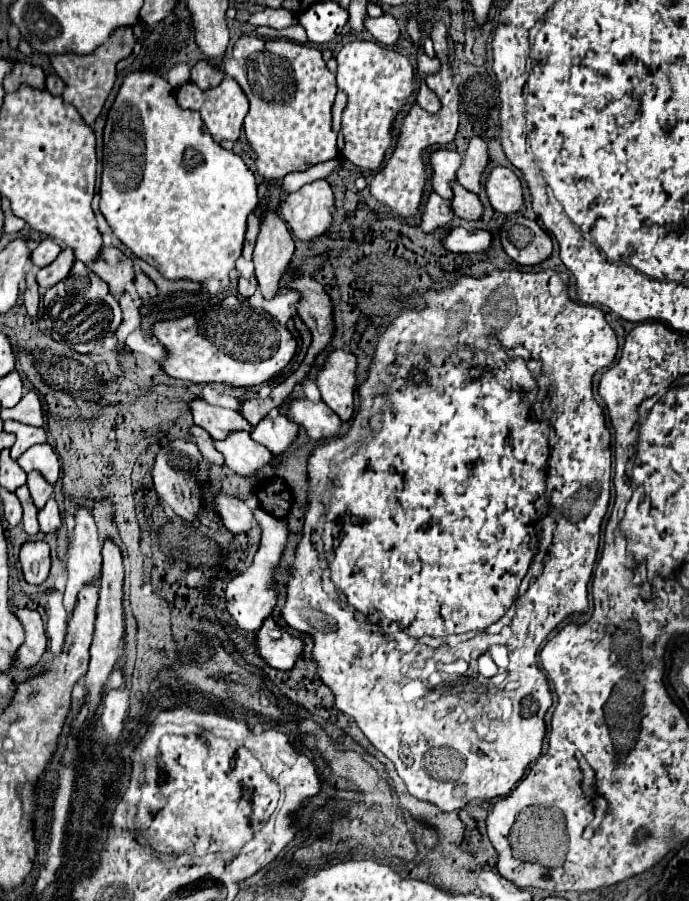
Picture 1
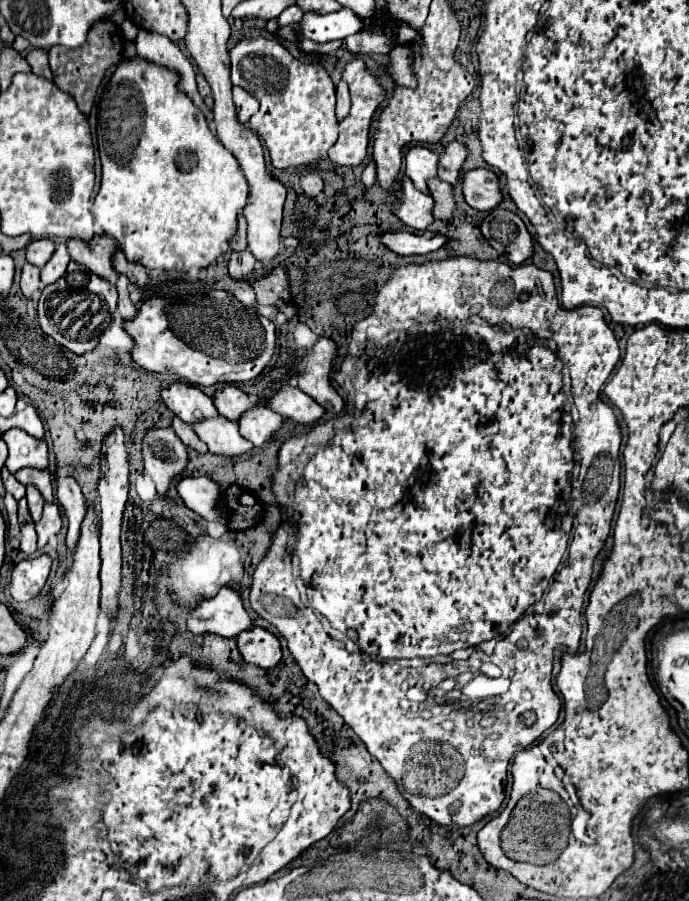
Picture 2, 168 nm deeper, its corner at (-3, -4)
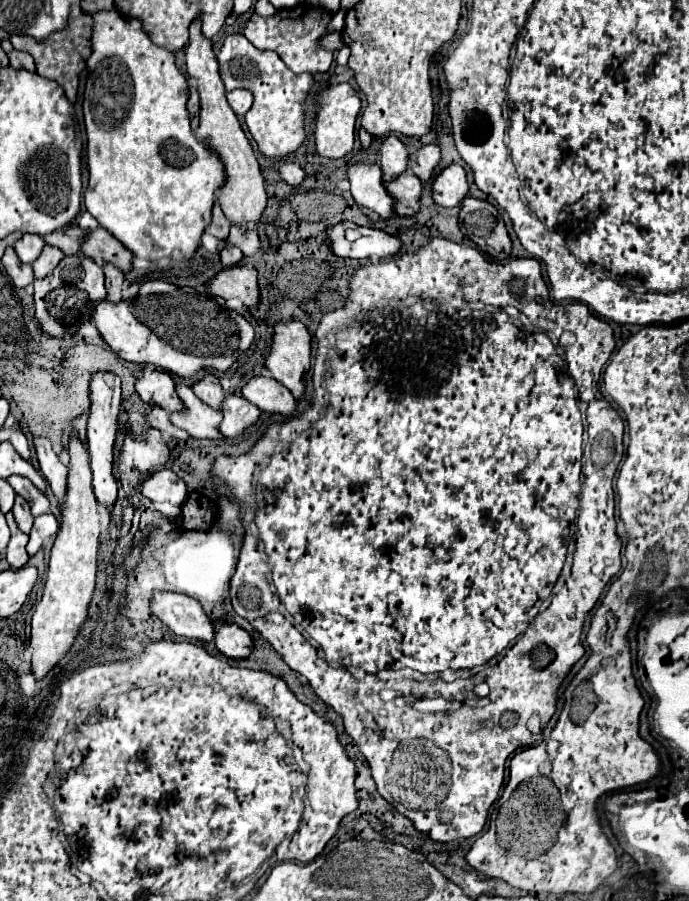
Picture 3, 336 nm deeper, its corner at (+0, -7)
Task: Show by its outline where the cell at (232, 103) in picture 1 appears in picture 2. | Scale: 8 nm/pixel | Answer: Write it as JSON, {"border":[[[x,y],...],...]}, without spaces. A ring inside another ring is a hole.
{"border":[[[233,86],[233,102],[235,102],[235,108],[237,108],[237,120],[239,120],[241,124],[249,122],[249,118],[251,118],[251,116],[257,112],[257,108],[259,108],[257,100],[255,100],[247,90],[243,90],[243,88],[239,88],[239,86]]]}

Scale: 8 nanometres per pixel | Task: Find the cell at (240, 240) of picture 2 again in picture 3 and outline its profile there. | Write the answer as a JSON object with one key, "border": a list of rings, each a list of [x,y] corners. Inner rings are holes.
{"border":[[[216,203],[214,209],[212,209],[212,223],[208,225],[206,233],[218,237],[218,239],[226,239],[228,237],[228,229],[230,229],[230,221],[224,217],[220,205]]]}

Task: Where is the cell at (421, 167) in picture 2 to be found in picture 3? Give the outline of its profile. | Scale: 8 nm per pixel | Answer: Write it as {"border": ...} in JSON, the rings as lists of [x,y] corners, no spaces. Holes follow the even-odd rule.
{"border":[[[388,135],[382,145],[380,145],[380,151],[378,151],[378,165],[382,169],[382,177],[388,179],[388,177],[396,177],[400,173],[404,173],[408,167],[408,151],[406,147],[394,137],[394,135]]]}

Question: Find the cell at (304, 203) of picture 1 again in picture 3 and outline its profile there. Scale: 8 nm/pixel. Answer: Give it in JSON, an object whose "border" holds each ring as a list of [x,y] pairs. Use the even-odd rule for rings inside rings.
{"border":[[[282,163],[278,167],[278,175],[290,185],[300,185],[304,181],[304,171],[296,163]]]}

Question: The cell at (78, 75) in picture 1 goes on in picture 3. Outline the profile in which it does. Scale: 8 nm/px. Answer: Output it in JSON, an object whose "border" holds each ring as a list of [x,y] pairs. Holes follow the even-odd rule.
{"border":[[[72,5],[66,29],[52,33],[44,41],[36,41],[34,37],[28,37],[28,35],[10,35],[10,43],[16,49],[30,53],[36,63],[36,73],[56,81],[64,89],[66,97],[74,103],[76,91],[78,91],[78,73],[84,71],[84,61],[88,59],[88,53],[90,53],[90,33],[92,33],[92,17],[82,13],[78,5]]]}

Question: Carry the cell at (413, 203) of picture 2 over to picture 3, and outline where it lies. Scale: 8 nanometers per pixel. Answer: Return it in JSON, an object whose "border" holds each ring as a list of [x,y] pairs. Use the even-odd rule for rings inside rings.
{"border":[[[370,161],[354,163],[346,169],[350,181],[350,193],[354,201],[370,211],[376,211],[380,217],[396,217],[392,213],[392,197],[384,193],[380,167]]]}

